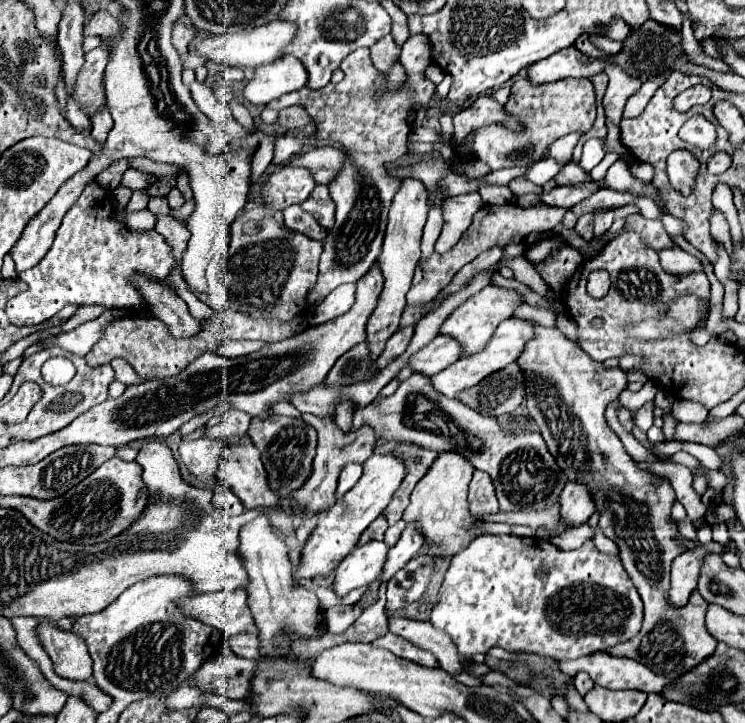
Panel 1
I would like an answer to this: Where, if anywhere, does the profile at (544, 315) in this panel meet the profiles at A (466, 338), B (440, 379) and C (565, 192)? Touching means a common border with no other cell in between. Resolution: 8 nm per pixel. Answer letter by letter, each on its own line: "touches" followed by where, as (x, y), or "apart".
A: touches (517, 307)
B: touches (523, 318)
C: apart

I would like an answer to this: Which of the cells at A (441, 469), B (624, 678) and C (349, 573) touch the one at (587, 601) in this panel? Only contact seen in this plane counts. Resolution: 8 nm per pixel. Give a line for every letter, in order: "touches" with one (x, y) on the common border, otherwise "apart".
A: touches (467, 545)
B: touches (579, 657)
C: apart

